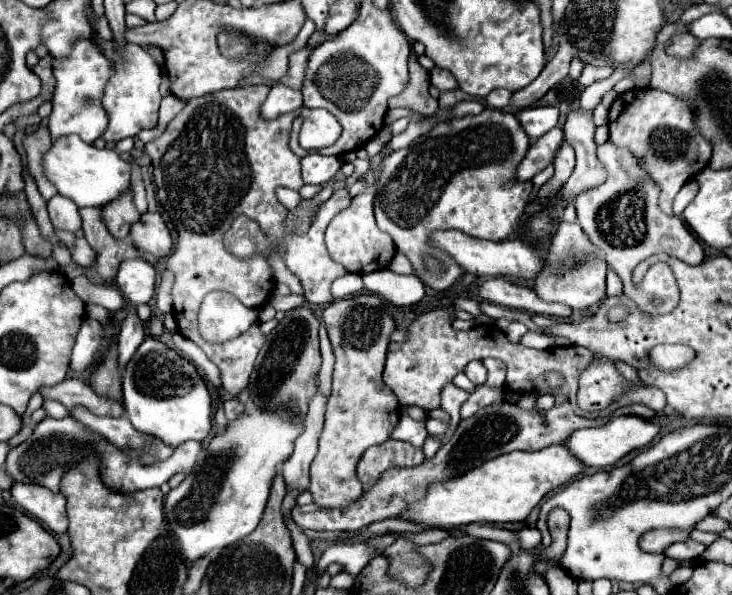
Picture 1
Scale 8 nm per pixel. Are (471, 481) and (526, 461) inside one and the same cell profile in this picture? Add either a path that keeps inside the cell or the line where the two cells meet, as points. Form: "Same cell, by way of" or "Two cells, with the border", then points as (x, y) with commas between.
Same cell, by way of (488, 485)

